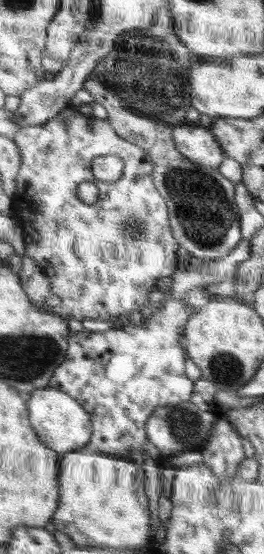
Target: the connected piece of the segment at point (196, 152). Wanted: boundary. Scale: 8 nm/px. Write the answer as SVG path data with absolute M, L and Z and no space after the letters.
M189 123L174 125L172 137L175 148L195 164L217 169L222 163L225 153L209 128Z

